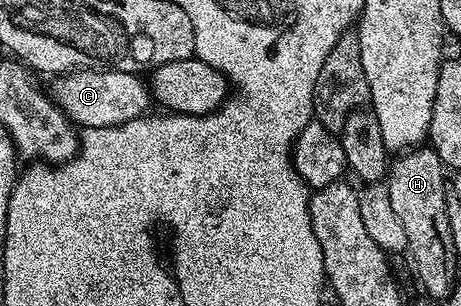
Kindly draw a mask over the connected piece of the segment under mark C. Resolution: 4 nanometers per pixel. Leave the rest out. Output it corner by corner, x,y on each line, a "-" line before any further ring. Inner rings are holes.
87,66
82,70
72,70
56,75
52,79
55,81
52,82
51,88
49,87
49,95
55,105
80,129
117,126
136,120
138,116
144,115
150,109
147,107
152,107
151,89
145,83
144,77
143,80
141,77
142,75
133,72
118,72
114,67
100,70
95,66

